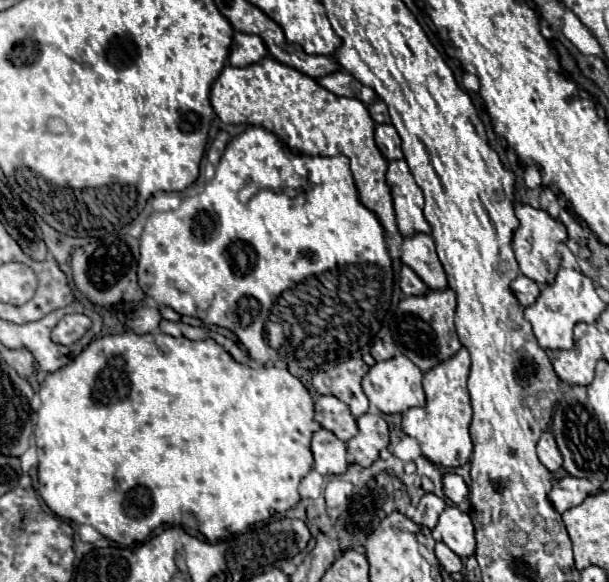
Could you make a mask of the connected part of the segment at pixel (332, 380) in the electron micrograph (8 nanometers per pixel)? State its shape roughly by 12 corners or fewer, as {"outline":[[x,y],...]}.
{"outline":[[351,356],[313,377],[321,395],[335,395],[353,417],[367,413],[361,389],[369,365]]}

